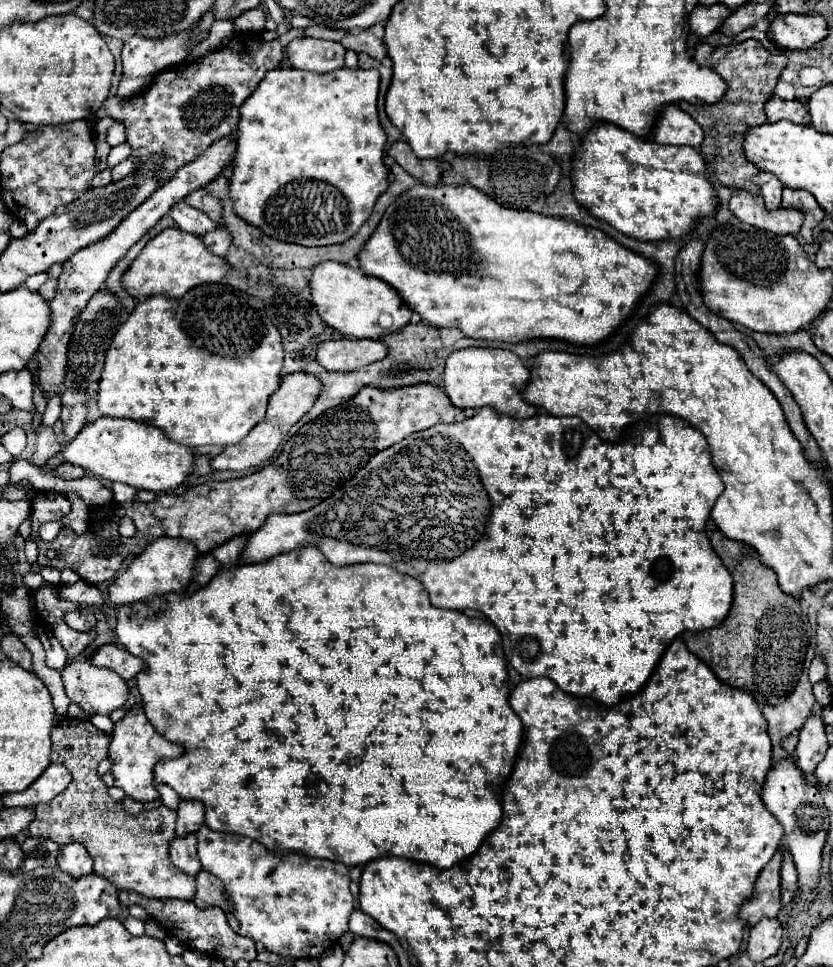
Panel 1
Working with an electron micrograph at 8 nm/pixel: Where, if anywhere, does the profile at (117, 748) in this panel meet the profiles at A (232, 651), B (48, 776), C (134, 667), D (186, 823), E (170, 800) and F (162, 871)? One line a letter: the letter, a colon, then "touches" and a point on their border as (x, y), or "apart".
A: touches (165, 738)
B: apart
C: apart
D: apart
E: touches (156, 790)
F: touches (108, 746)

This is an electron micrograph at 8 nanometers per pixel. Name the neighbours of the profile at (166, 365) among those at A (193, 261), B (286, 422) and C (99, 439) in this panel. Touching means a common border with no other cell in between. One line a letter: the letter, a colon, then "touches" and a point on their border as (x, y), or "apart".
A: touches (181, 295)
B: touches (259, 421)
C: touches (152, 425)

